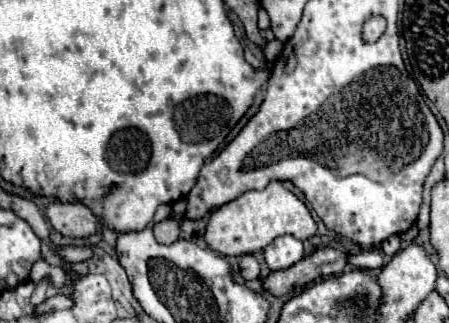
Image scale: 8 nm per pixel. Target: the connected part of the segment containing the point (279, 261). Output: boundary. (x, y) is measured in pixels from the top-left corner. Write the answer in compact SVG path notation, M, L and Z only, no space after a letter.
M279 236L263 250L265 262L271 270L283 270L303 258L303 244L295 236Z

